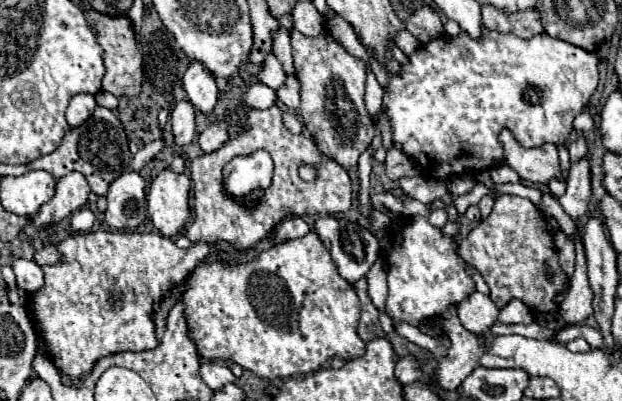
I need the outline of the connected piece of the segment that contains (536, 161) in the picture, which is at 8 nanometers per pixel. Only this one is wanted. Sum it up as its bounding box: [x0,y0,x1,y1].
[499,128,561,184]

